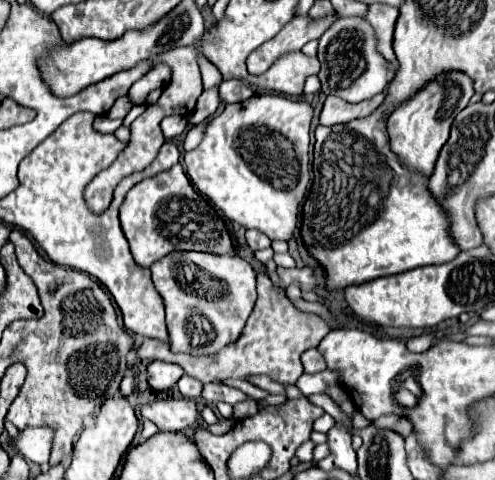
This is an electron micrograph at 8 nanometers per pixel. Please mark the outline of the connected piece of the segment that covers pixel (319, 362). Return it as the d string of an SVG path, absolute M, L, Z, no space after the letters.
M307 350L307 352L303 352L301 362L303 362L303 370L305 370L307 374L323 372L323 370L327 368L327 366L323 364L323 356L319 356L317 350Z

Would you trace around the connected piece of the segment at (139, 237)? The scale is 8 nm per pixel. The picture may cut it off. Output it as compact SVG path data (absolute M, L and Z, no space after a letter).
M179 164L159 176L135 184L119 208L119 220L123 234L131 244L131 254L141 266L151 266L155 260L173 250L235 254L225 220L215 212L211 216L211 204L195 192Z

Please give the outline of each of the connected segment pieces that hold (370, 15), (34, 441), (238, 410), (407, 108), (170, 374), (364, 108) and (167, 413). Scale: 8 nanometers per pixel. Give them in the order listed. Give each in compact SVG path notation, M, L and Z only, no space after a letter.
M373 4L369 6L367 12L367 20L371 22L371 26L375 28L375 34L379 36L379 52L389 60L389 62L397 62L393 56L393 24L399 16L399 10L393 6L385 6L385 4Z
M29 428L19 434L17 450L37 464L47 464L51 452L51 428Z
M248 398L247 400L234 405L233 417L237 420L252 416L258 412L258 404L255 400Z
M451 72L449 76L439 76L437 80L427 84L427 88L423 88L419 94L415 94L389 116L389 146L399 156L403 168L409 168L411 172L417 172L427 178L431 176L437 156L449 138L449 130L455 116L469 104L473 94L475 92L471 80L461 72Z
M151 362L147 366L147 382L155 392L169 390L183 376L183 368L169 362Z
M377 94L369 100L359 102L359 104L345 102L337 96L327 96L323 112L321 112L321 124L323 126L333 126L333 124L345 124L349 120L369 116L371 112L375 112L383 104L383 100L385 100L385 94Z
M155 400L141 406L141 416L151 420L163 432L179 432L193 426L199 418L193 400Z

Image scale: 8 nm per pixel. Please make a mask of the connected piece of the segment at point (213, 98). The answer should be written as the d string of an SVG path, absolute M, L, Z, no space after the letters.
M211 88L211 90L205 90L201 96L199 96L199 100L197 100L197 106L195 106L195 110L189 114L189 124L191 126L197 126L197 124L201 124L203 120L207 120L215 110L217 110L217 106L219 106L219 92L217 92L217 88Z

